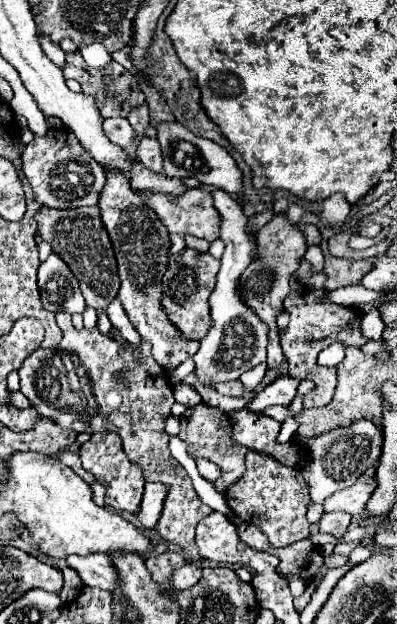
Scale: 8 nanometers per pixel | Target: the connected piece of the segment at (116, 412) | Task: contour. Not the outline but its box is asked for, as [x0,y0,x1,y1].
[19,312,211,590]

